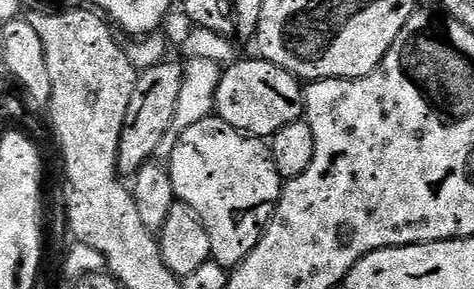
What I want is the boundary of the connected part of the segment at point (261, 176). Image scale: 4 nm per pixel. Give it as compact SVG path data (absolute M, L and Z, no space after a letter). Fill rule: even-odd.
M209 118L194 122L191 128L183 129L176 140L176 152L170 153L168 160L166 159L166 167L173 184L173 197L200 219L210 238L211 259L226 270L242 263L260 240L262 221L265 219L264 207L267 204L268 207L275 205L280 199L282 178L272 161L271 147L259 136L239 132L222 119Z

